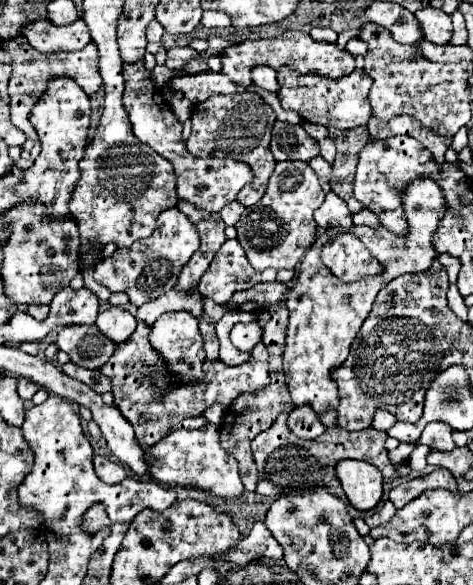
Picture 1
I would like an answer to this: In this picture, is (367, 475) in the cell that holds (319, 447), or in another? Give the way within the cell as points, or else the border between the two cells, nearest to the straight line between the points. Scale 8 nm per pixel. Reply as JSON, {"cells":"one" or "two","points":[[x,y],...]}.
{"cells":"two","points":[[339,485],[335,467],[340,460],[345,459],[369,462],[382,473],[384,478]]}

